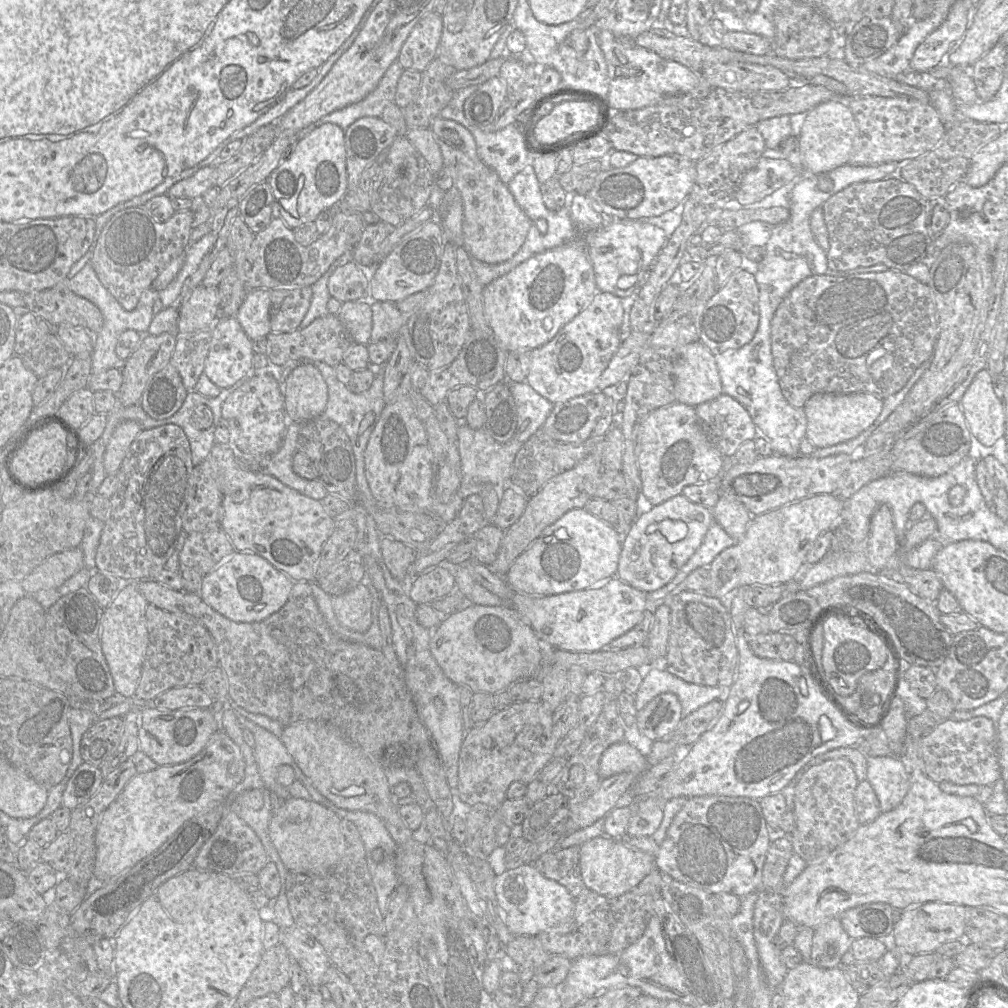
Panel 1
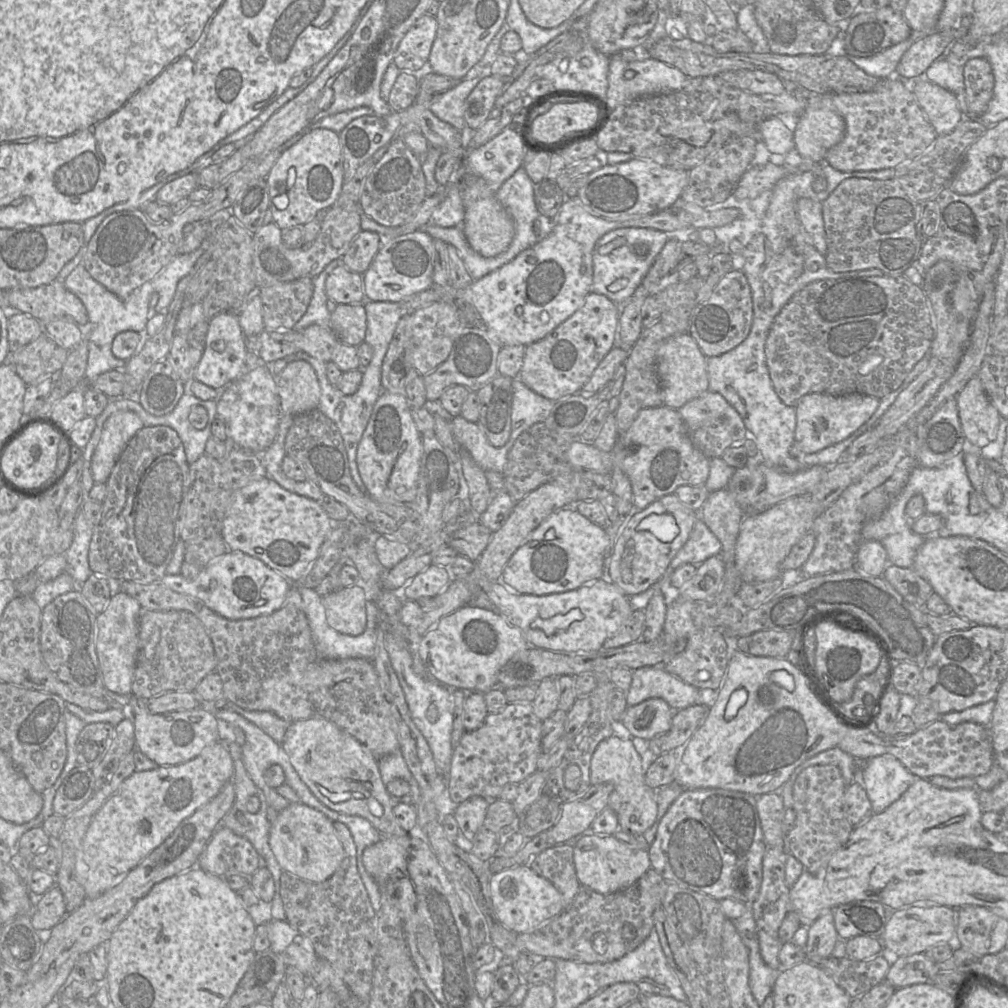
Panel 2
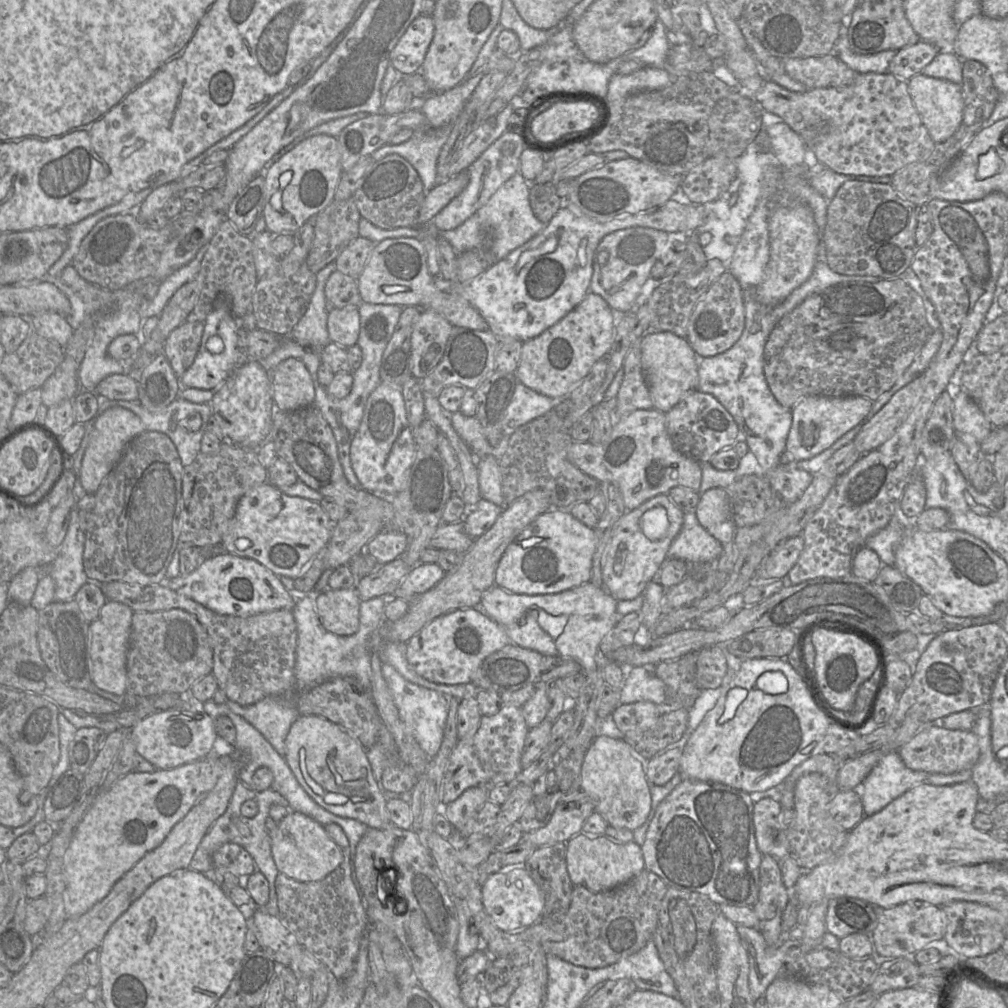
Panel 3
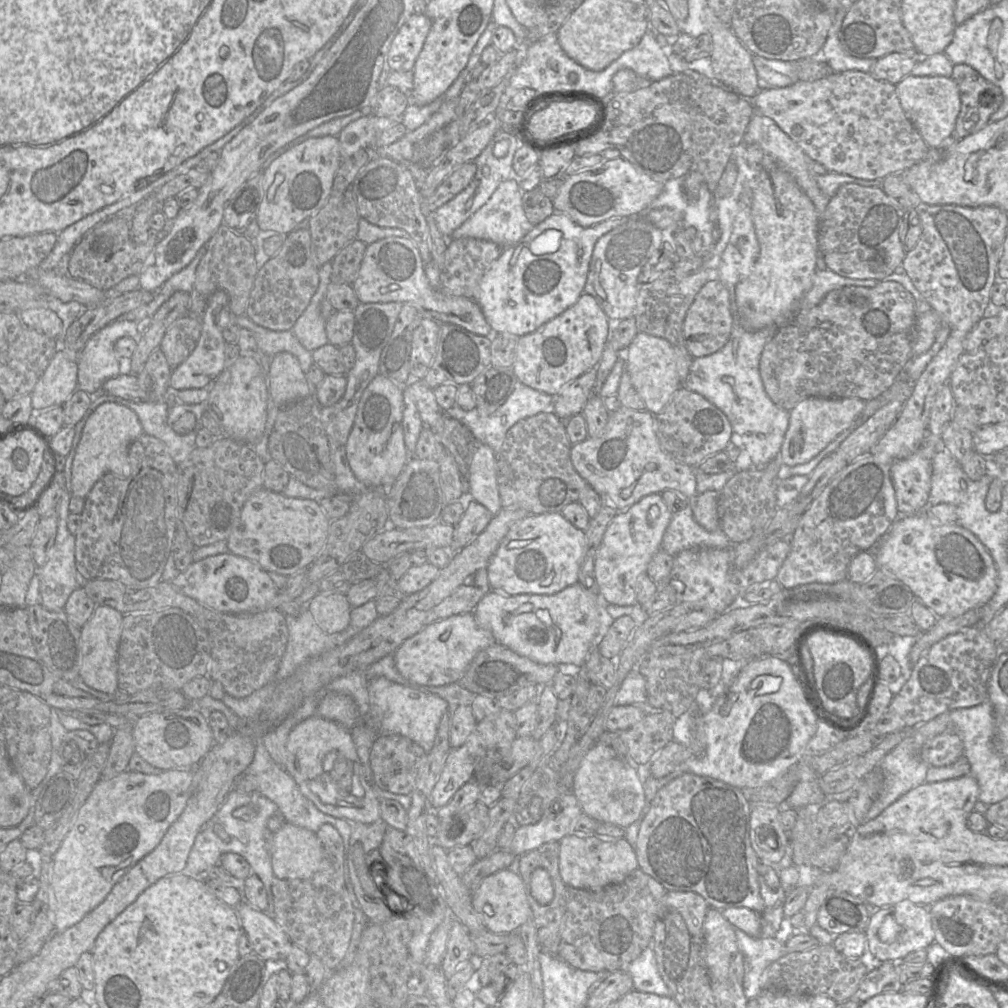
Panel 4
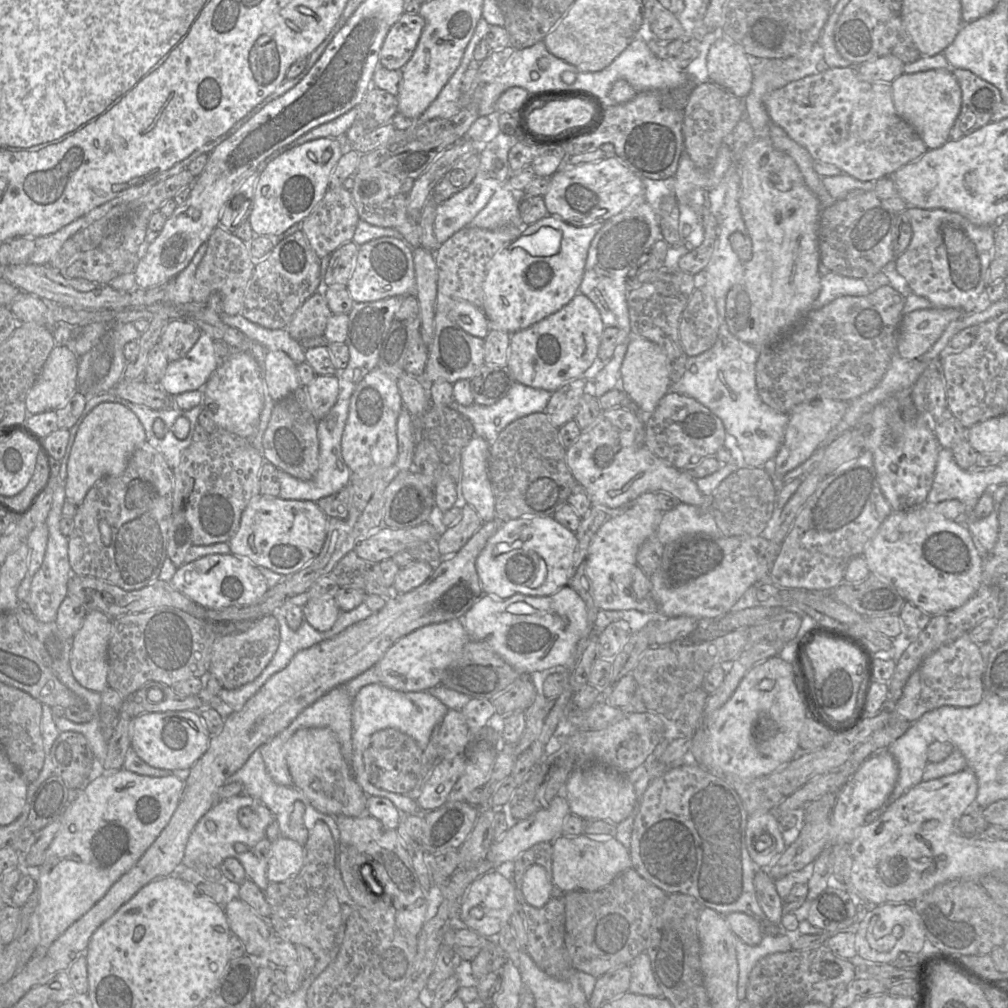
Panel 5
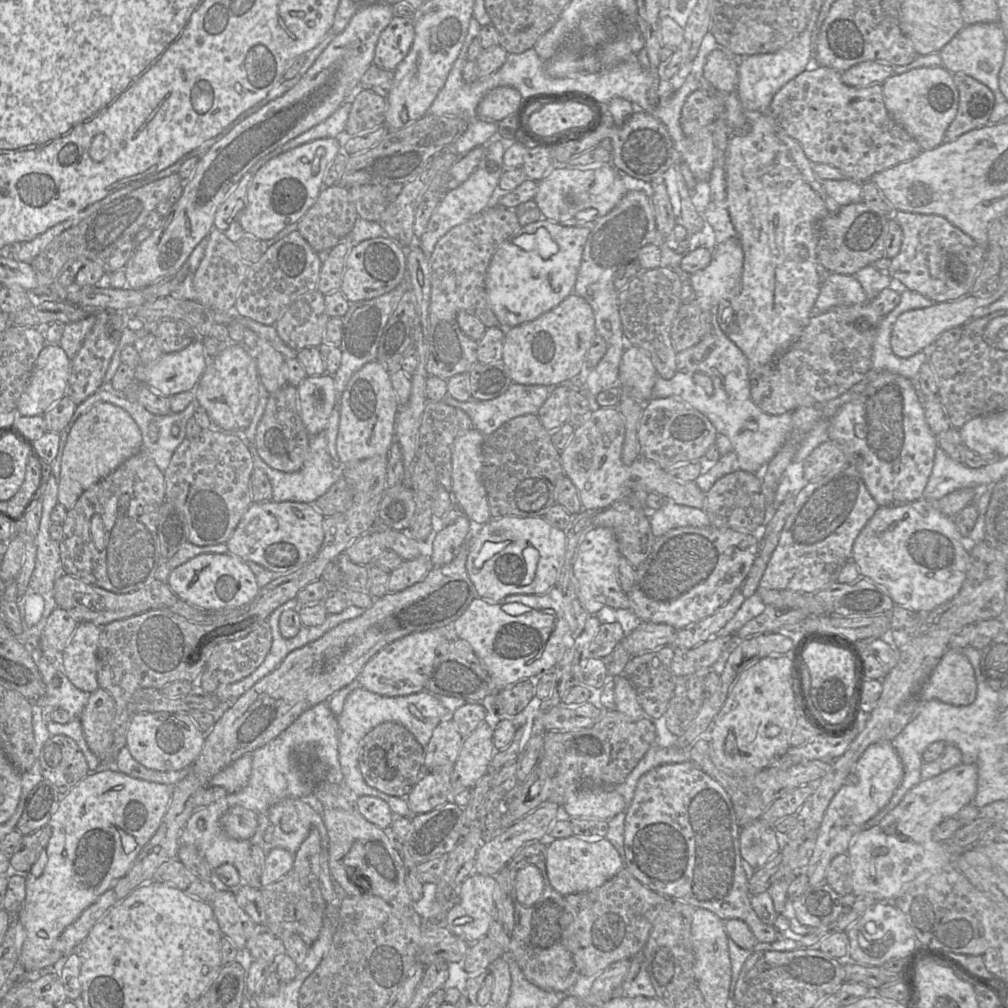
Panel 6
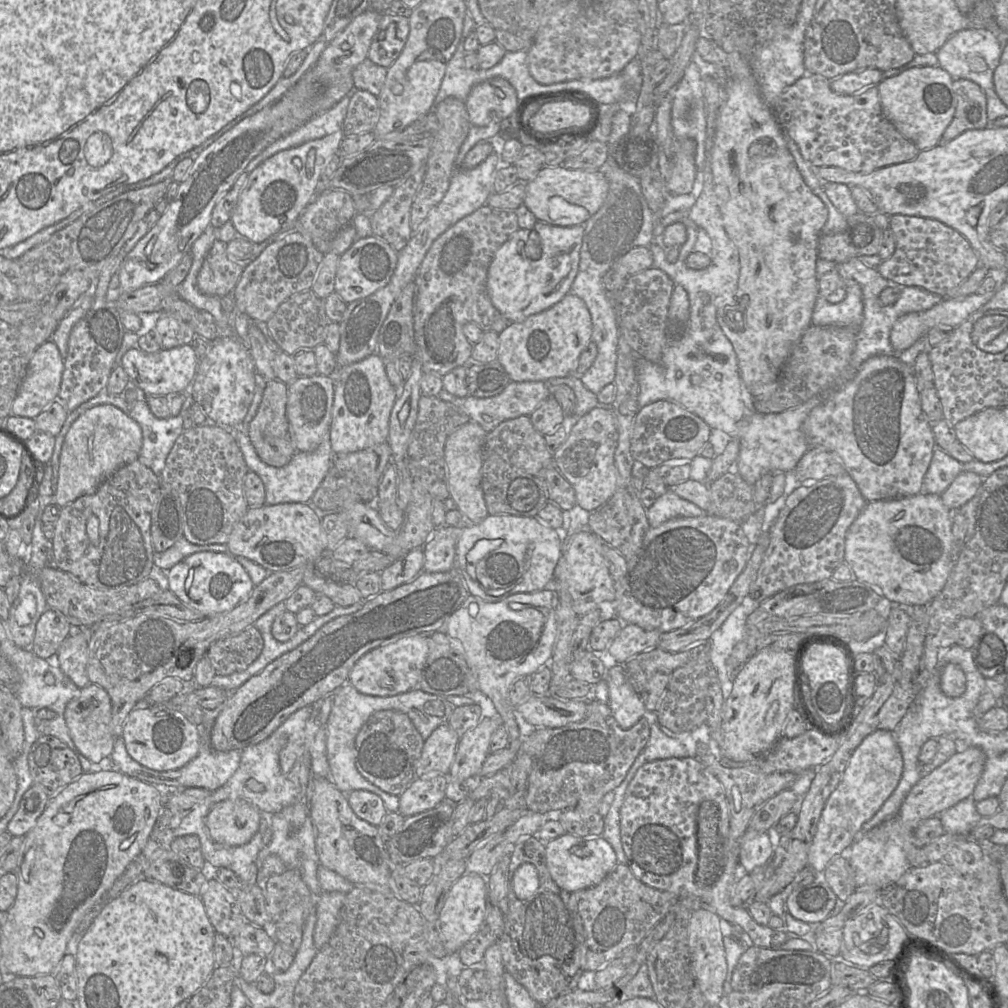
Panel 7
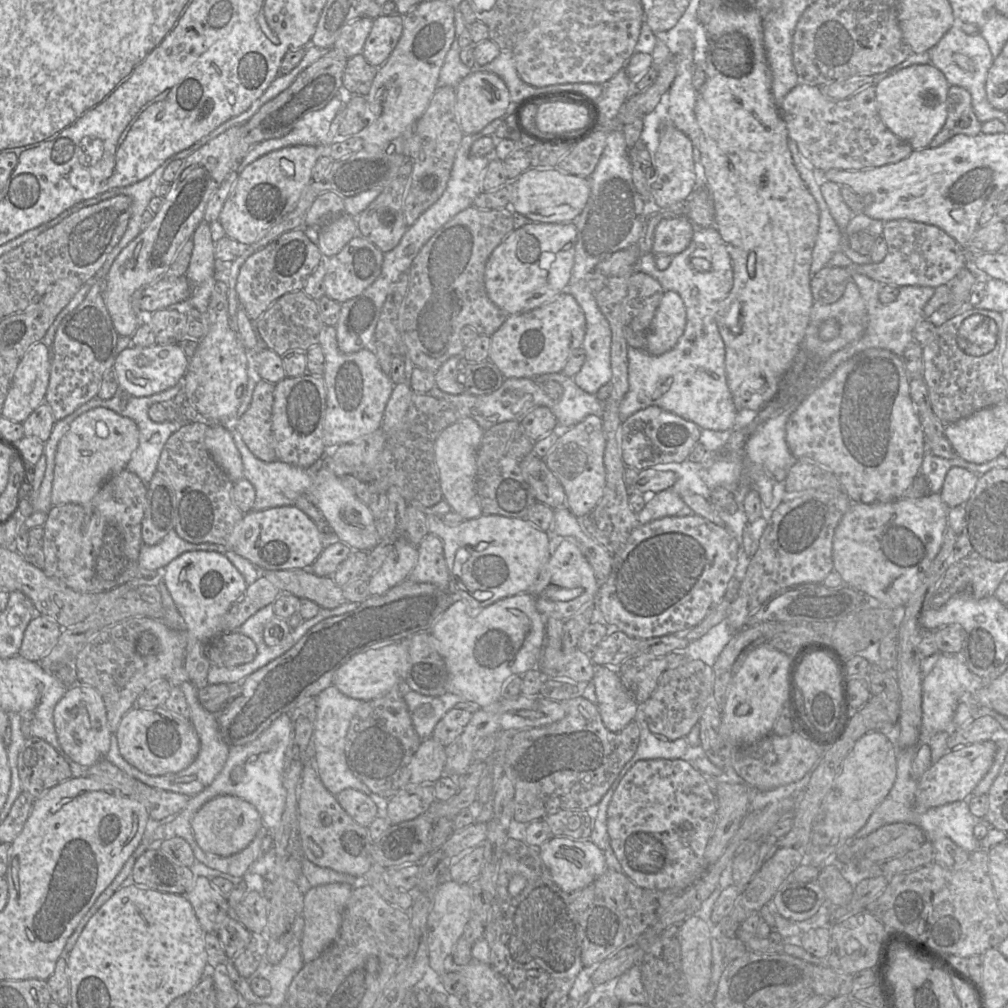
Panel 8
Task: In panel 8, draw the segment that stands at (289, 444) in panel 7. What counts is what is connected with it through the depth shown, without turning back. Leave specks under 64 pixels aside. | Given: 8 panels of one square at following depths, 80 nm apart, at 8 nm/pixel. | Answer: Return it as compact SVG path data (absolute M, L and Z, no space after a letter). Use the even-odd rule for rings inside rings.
M257 381L248 409L235 420L235 427L249 450L264 462L277 460L272 433L274 389L275 384L271 382Z

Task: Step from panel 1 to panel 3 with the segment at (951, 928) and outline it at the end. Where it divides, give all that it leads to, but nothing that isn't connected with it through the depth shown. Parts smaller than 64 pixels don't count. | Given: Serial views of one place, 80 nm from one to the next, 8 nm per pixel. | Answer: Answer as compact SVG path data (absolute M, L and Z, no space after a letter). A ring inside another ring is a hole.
M909 901L877 914L878 924L871 935L874 951L886 958L913 957L931 941L944 938L946 915L942 907L924 905L916 907Z

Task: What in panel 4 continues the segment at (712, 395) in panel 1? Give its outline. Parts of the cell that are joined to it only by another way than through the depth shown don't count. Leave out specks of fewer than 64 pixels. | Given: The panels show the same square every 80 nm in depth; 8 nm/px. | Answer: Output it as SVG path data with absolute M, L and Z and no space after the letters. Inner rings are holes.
M638 333L625 351L617 352L619 358L624 359L625 371L645 402L646 410L653 415L659 414L672 394L683 384L677 372L676 347L664 338Z

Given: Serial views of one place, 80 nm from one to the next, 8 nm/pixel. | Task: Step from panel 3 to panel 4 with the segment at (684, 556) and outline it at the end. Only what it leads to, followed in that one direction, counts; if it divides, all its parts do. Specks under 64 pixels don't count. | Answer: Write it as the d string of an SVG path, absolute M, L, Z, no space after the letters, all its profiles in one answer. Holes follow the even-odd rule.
M692 502L681 511L672 513L671 521L666 528L661 549L671 556L683 550L698 546L725 549L731 542L722 530L707 531L694 519Z

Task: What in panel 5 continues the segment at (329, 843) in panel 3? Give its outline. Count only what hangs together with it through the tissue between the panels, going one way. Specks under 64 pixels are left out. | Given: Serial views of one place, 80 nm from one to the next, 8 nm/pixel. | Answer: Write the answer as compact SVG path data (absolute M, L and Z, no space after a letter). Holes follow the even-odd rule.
M277 837L271 844L266 876L269 882L285 882L296 876L303 867L304 846L285 837Z

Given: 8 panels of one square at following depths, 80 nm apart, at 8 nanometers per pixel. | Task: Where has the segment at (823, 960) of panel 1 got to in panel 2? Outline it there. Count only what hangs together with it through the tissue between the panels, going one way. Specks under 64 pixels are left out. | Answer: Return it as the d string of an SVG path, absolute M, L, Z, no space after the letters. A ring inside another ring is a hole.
M832 911L822 912L809 926L808 938L804 947L806 959L811 963L819 964L832 956L838 938Z

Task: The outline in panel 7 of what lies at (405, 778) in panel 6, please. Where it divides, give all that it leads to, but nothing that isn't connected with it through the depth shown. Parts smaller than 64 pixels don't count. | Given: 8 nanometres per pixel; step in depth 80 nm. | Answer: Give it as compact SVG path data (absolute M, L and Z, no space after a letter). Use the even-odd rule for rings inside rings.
M397 710L373 713L361 727L355 740L355 765L359 773L382 791L399 796L416 779L417 762L424 740L408 715Z

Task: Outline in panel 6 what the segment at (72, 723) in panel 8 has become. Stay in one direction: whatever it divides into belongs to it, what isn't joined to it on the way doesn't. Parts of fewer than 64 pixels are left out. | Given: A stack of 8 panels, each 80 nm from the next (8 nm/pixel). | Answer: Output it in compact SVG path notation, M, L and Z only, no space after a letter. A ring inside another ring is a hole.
M99 687L90 693L80 715L83 736L90 751L102 760L113 741L115 701L111 694Z

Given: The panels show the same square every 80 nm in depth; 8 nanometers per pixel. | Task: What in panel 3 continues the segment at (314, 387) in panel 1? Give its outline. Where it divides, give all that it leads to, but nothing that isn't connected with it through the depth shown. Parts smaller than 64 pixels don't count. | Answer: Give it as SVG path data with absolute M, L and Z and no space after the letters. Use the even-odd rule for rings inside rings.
M290 357L281 361L272 373L273 401L282 412L291 412L314 404L315 388L305 364Z

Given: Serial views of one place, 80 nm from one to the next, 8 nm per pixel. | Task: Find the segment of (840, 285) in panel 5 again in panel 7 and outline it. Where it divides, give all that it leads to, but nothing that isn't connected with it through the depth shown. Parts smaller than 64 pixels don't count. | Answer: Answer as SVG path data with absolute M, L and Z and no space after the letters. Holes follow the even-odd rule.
M851 278L844 279L845 298L836 304L819 295L812 313L811 324L815 326L859 327L863 319L863 294L860 285Z

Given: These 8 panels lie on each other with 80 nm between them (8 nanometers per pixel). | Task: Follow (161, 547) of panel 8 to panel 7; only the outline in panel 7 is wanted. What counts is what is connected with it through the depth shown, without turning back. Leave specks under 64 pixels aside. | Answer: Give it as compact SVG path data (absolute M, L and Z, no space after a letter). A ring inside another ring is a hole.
M182 537L167 550L163 552L155 552L153 563L155 566L168 571L187 556L197 552L227 553L228 550L226 544L196 545Z

